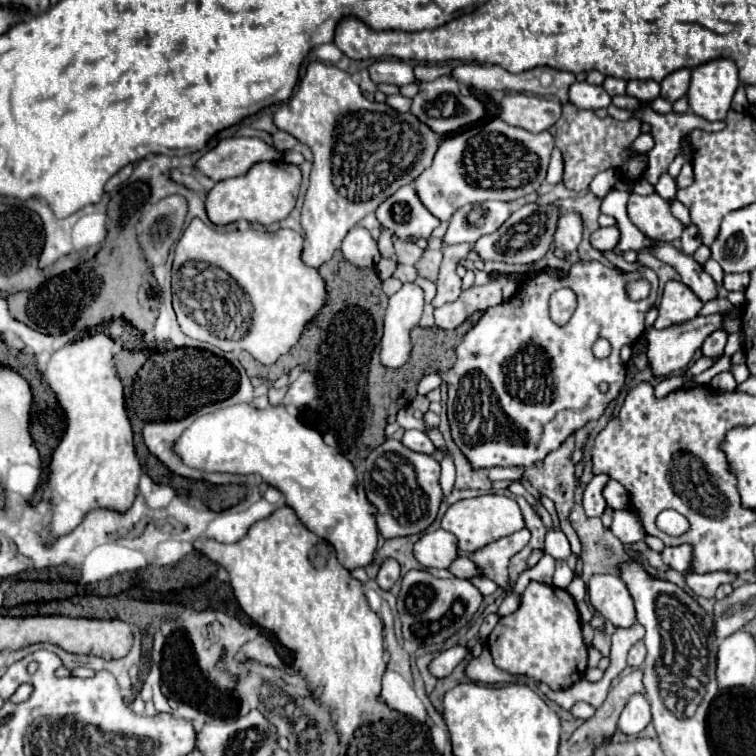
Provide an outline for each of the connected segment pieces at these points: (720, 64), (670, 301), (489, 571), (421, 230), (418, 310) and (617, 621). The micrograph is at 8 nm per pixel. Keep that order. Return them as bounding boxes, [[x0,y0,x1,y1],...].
[[690,59,738,121],[654,281,704,329],[472,527,530,593],[376,185,440,243],[380,283,424,369],[588,575,636,627]]

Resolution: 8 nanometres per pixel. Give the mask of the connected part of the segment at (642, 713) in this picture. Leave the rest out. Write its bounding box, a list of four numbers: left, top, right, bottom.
[618,693,652,735]

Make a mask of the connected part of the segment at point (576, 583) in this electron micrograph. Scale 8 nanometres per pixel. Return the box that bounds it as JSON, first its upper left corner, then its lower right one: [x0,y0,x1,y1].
[566,575,587,602]

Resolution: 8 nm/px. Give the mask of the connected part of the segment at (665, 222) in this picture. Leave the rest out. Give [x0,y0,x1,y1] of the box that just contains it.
[628,195,684,241]

